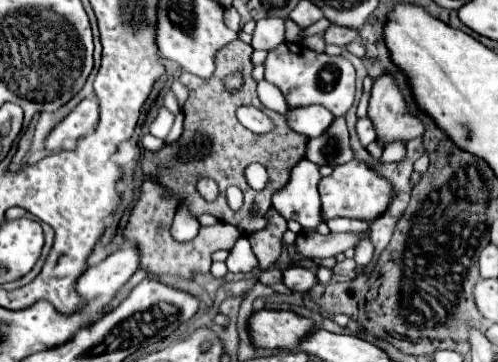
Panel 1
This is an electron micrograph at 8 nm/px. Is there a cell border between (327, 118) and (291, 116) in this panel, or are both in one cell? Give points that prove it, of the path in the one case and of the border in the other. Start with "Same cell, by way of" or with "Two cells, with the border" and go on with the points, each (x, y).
Same cell, by way of (309, 117)

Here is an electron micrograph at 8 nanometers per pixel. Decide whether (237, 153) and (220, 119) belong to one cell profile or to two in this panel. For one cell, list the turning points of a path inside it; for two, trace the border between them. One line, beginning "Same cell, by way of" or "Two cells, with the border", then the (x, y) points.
Same cell, by way of (232, 147)

